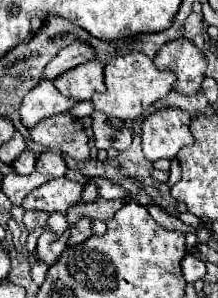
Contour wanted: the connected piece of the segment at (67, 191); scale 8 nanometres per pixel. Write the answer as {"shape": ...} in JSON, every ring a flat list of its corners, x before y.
{"shape":[[56,178,36,190,32,190,24,200,24,210,44,210,44,212,66,212,82,194,82,184,68,180,68,178]]}

